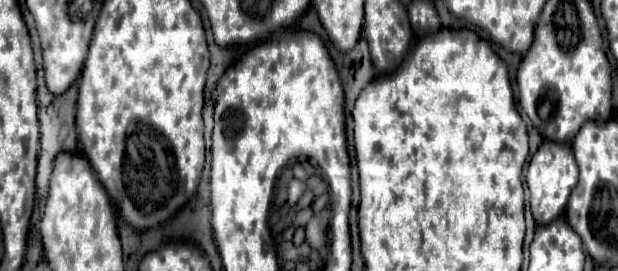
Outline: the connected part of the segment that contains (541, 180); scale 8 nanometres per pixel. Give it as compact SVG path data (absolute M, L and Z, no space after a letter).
M555 141L541 143L539 151L529 161L529 169L525 177L531 193L531 211L537 225L547 225L565 213L571 189L577 185L577 175L579 175L579 169L571 153L571 145L555 143Z

